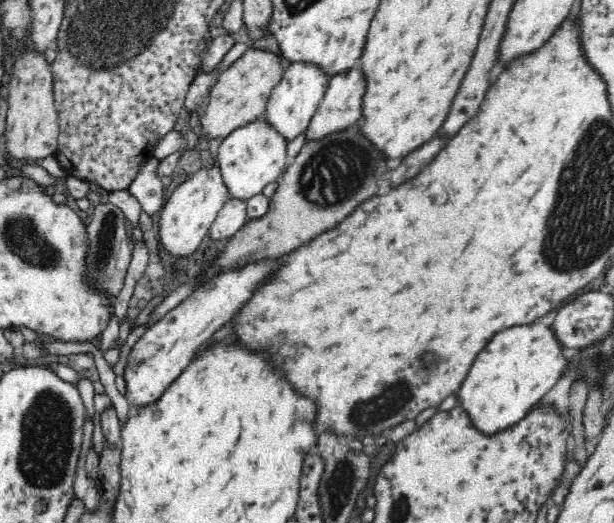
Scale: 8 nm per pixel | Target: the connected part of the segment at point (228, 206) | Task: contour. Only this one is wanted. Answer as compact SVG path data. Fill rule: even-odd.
M235 198L227 200L211 224L209 231L211 240L218 242L235 235L235 232L250 220L246 207L246 201Z

